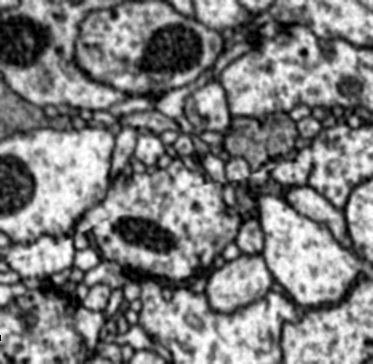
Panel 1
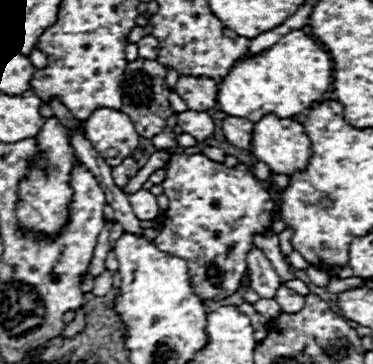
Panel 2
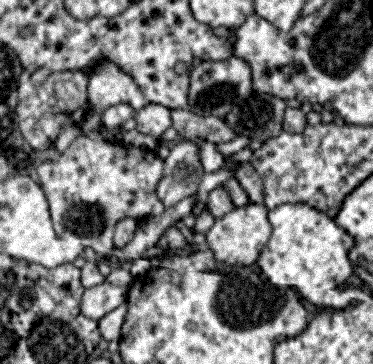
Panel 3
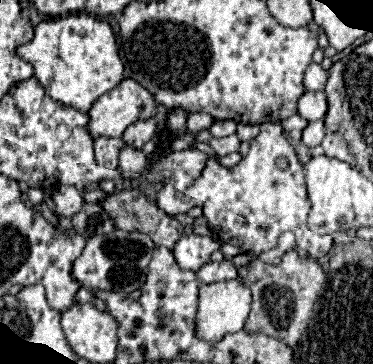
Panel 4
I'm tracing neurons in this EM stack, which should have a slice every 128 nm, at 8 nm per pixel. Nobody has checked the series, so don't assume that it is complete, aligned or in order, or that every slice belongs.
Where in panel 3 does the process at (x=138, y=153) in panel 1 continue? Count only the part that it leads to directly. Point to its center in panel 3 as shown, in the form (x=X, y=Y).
(x=154, y=119)

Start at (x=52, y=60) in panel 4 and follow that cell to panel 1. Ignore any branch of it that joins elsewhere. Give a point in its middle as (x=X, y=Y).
(x=303, y=258)

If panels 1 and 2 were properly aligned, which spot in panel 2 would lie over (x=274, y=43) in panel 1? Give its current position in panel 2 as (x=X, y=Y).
(x=61, y=67)

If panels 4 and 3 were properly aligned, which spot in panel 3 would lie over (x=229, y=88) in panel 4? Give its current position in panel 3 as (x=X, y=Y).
(x=181, y=288)

